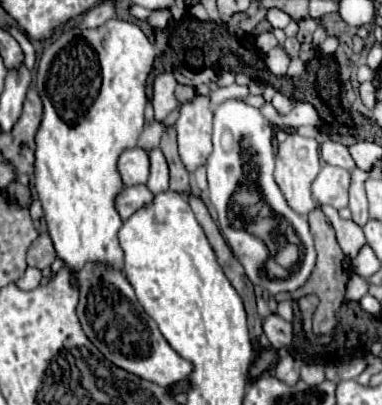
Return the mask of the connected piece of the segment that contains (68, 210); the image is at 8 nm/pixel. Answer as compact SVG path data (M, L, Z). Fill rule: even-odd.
M112 17L96 29L72 25L62 31L42 53L36 67L36 89L44 105L44 115L36 131L36 191L44 209L48 233L64 263L78 271L86 261L108 261L122 269L122 249L118 229L122 219L114 209L114 197L122 189L116 161L124 149L136 147L144 127L146 79L156 51L142 29L130 21Z

